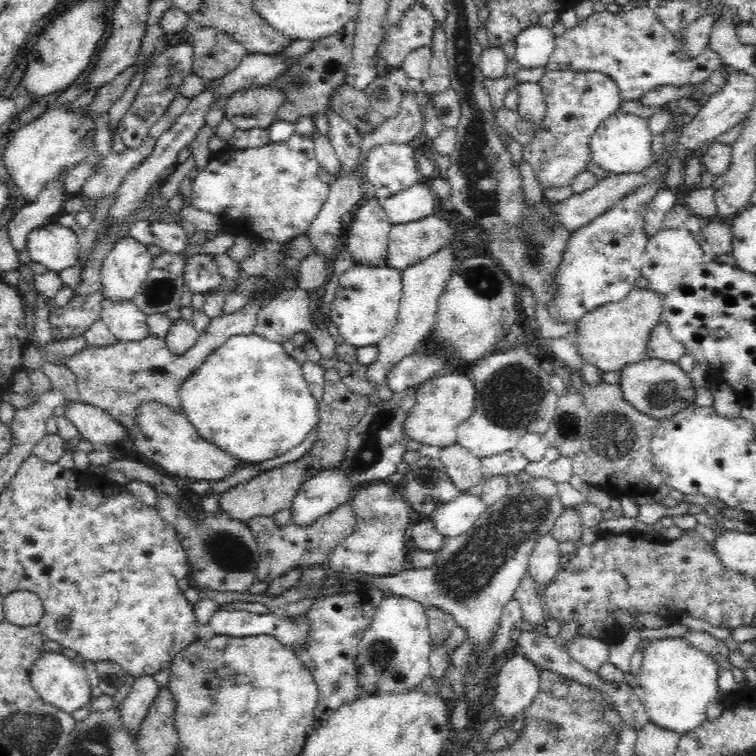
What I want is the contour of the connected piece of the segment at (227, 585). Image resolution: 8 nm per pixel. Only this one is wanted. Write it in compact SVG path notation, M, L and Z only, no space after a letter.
M159 491L158 504L153 504L159 512L174 525L177 534L179 535L181 544L187 552L188 560L190 561L190 578L191 585L202 592L210 586L214 590L222 592L242 592L246 590L253 582L253 570L259 561L259 549L256 545L256 540L250 531L250 527L246 523L238 522L228 518L224 513L217 516L206 518L204 522L197 520L195 516L188 516L184 510L176 509L176 505L166 495L162 495Z

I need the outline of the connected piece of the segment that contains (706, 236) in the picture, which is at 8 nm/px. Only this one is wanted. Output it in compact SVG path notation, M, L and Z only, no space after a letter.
M705 221L700 234L694 237L703 250L703 261L714 261L720 256L732 255L734 252L734 233L726 223Z

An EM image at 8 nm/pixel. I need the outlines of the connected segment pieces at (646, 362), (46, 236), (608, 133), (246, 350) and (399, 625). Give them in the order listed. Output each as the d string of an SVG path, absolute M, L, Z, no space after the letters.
M646 358L626 365L619 371L622 389L626 399L639 411L659 420L671 417L674 413L695 404L697 387L690 376L678 362L660 358Z
M48 224L44 228L34 230L29 234L28 252L30 258L38 264L44 264L47 270L66 270L80 261L78 254L80 245L76 235L68 228L58 224Z
M618 110L594 132L589 143L589 156L608 174L640 172L655 157L650 151L652 138L647 119Z
M254 332L230 337L214 350L200 370L182 385L181 397L184 414L200 435L247 464L272 460L296 448L314 432L320 420L318 400L310 391L300 364L284 351L281 342Z
M383 595L374 619L368 629L364 631L363 637L357 646L358 681L360 681L364 693L391 691L422 682L428 674L428 656L430 656L430 651L434 647L429 625L430 620L426 609L419 602L406 596L387 597Z

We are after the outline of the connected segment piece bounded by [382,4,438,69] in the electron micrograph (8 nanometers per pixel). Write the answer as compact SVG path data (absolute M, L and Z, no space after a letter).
M414 4L382 46L385 68L400 68L412 50L420 46L431 46L437 27L430 8L424 4Z

